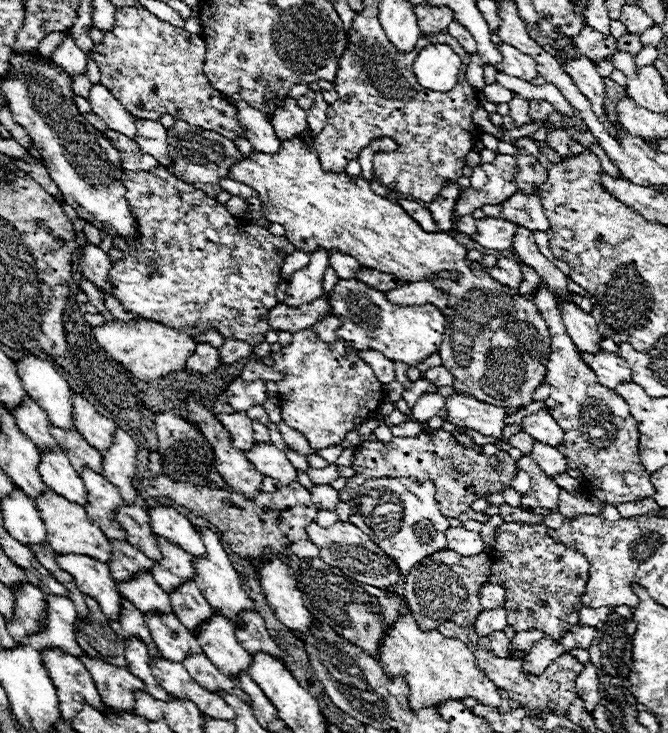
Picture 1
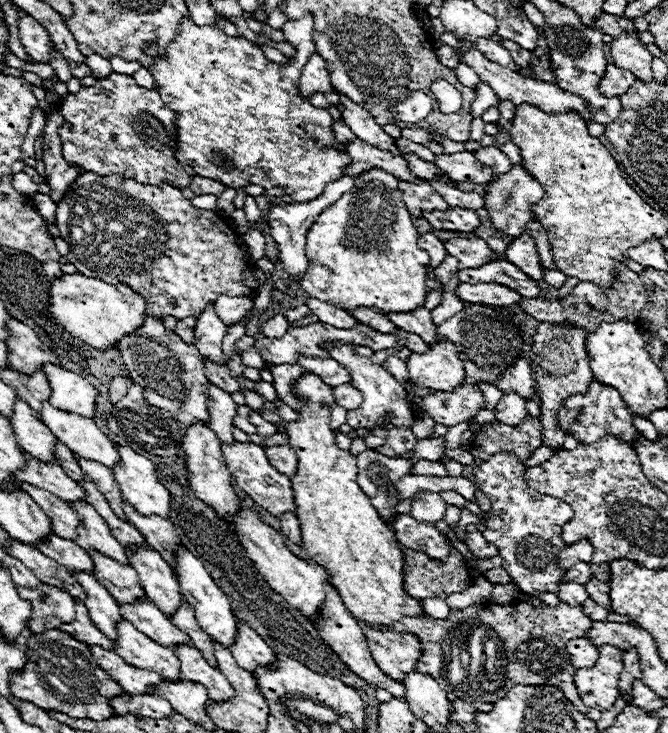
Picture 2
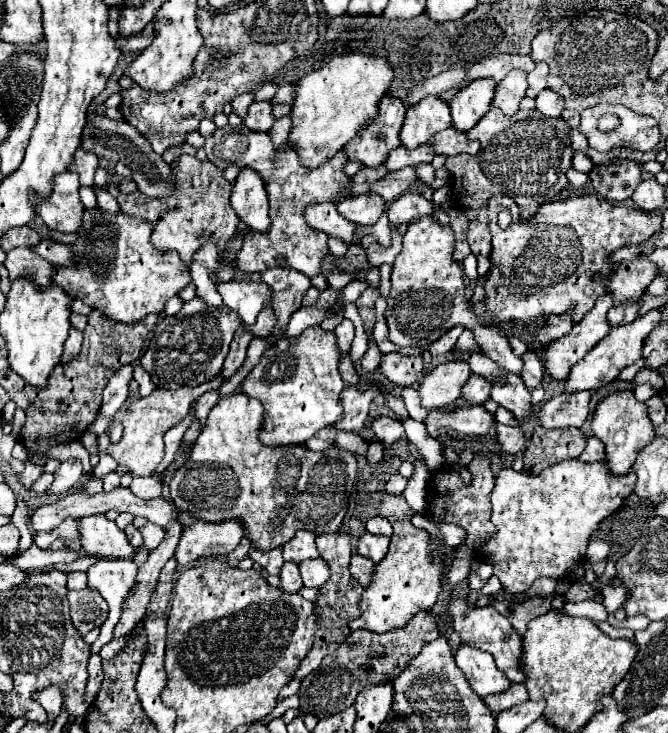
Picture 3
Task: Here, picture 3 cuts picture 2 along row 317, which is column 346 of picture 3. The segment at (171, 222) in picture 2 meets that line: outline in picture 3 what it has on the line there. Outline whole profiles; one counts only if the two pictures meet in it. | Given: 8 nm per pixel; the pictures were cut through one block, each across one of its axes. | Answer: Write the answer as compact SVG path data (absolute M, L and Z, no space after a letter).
M218 128L210 138L206 138L206 156L212 164L220 166L250 166L254 168L266 182L266 190L270 194L270 216L272 226L268 232L252 232L244 234L244 244L238 252L236 264L238 270L244 274L250 272L264 272L268 268L296 268L306 276L314 278L322 272L322 262L328 256L328 236L324 232L316 232L316 228L308 228L304 220L304 208L308 204L320 202L340 202L352 192L344 192L350 186L350 176L342 170L348 164L348 158L343 150L337 152L330 162L310 170L300 164L296 148L286 140L280 148L274 146L270 132L248 132L248 128Z

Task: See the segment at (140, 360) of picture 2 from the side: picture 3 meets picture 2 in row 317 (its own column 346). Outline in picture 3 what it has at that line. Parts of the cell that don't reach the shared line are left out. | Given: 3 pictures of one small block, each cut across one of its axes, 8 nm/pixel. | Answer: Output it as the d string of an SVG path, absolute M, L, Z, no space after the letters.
M384 96L380 102L378 118L368 122L352 142L346 144L350 160L358 160L366 166L380 166L388 158L388 152L400 146L400 130L404 120L404 102L394 96Z

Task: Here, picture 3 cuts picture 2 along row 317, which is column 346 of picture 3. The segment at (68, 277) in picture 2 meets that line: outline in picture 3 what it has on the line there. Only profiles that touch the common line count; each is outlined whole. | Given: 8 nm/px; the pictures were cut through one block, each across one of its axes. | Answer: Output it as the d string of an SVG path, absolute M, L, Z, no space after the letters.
M362 52L334 56L324 68L306 74L298 80L296 100L292 104L290 138L306 168L318 168L334 158L356 132L378 116L378 104L394 80L394 68L386 58Z

